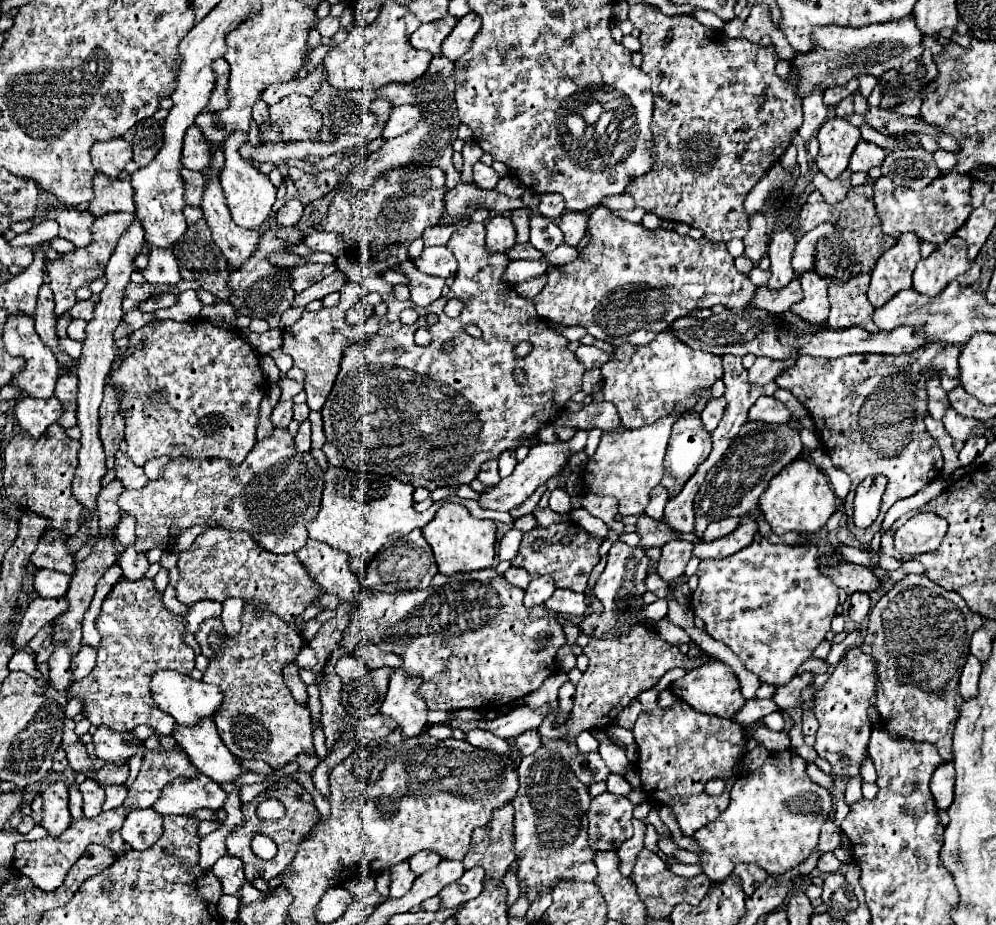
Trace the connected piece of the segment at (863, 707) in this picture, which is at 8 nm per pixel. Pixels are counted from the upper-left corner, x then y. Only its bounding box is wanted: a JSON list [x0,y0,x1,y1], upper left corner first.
[814,647,876,777]

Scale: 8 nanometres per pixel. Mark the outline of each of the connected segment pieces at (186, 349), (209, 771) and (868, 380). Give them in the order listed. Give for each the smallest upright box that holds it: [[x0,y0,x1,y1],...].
[[110,317,268,467],[172,719,246,783],[774,343,960,543]]

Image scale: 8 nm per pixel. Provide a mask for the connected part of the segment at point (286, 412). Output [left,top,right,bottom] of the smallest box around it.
[272,401,292,429]

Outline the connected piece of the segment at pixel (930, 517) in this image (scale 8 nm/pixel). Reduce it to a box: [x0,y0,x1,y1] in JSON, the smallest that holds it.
[894,513,948,555]

